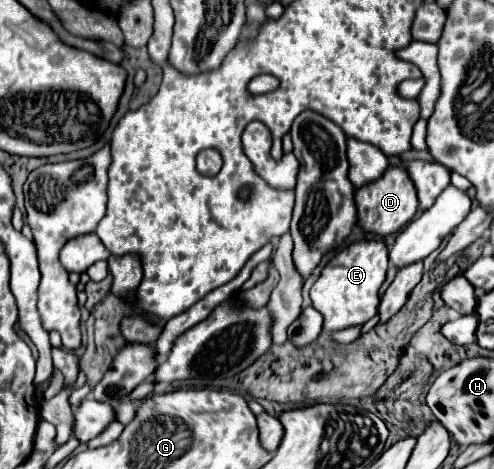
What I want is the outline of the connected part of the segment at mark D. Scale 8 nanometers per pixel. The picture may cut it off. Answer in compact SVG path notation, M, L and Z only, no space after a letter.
M390 166L382 178L376 182L360 188L356 192L356 210L358 210L358 226L368 232L368 234L378 234L378 236L388 236L398 232L402 226L406 226L418 210L418 198L416 198L416 188L412 180L408 178L404 168Z

